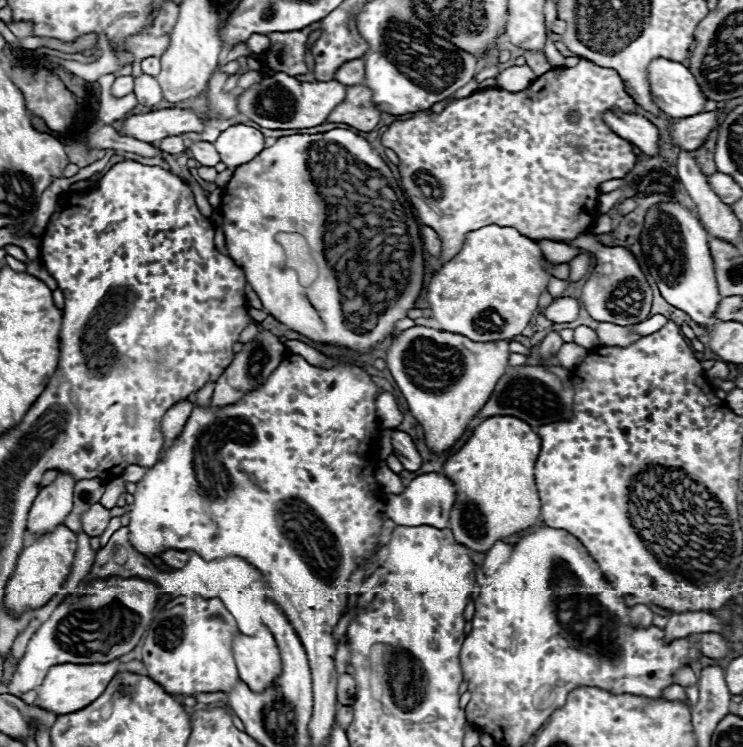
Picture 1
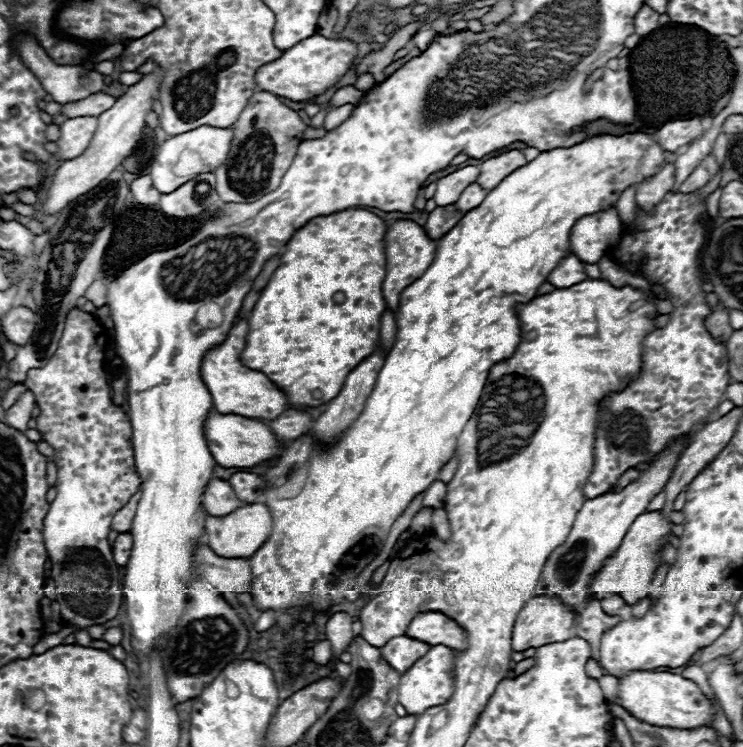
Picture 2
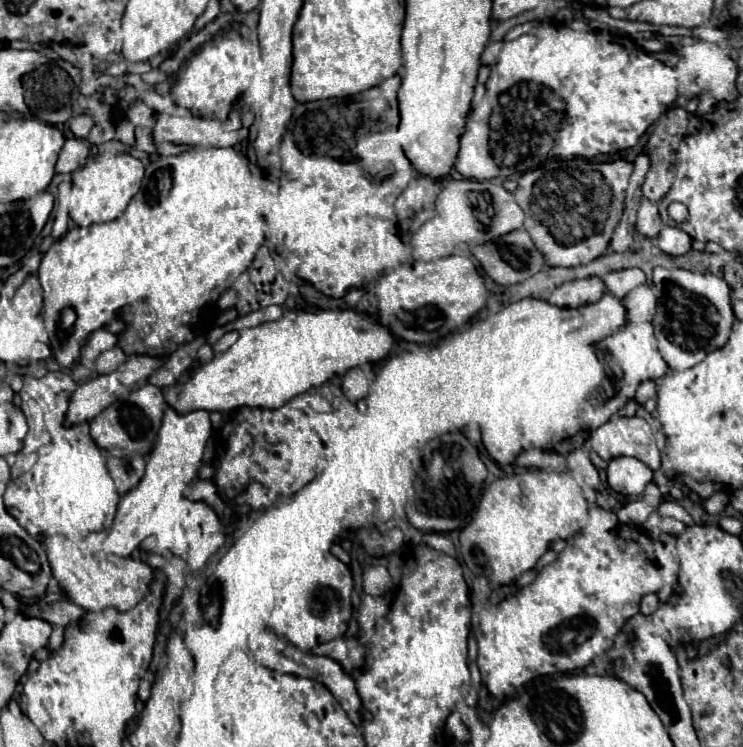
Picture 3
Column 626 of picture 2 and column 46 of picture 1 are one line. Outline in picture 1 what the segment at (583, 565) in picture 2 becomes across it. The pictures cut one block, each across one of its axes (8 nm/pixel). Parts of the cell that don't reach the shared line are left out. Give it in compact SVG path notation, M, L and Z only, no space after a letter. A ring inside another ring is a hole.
M58 472L52 484L40 488L28 514L28 530L32 534L50 532L64 522L64 518L72 510L74 484L74 476L70 476L68 472Z

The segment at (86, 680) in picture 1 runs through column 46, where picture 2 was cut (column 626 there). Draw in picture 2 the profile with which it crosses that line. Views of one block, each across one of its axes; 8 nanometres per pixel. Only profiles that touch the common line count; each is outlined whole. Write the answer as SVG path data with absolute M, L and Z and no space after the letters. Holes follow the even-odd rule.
M632 670L624 678L618 678L618 700L634 718L648 722L652 726L664 728L700 728L714 716L714 706L700 692L700 688L682 678L680 674L670 672L650 672L650 670Z

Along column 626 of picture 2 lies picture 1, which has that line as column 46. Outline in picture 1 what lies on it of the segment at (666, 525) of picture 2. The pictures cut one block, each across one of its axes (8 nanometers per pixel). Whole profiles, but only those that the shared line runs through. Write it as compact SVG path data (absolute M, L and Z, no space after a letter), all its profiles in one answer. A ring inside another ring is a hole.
M64 524L54 528L54 532L36 536L34 542L28 544L20 552L16 570L12 572L12 576L6 584L2 608L8 610L10 614L18 616L18 612L26 612L26 608L44 606L62 588L66 576L70 574L74 552L76 552L76 534L72 530L68 530Z

